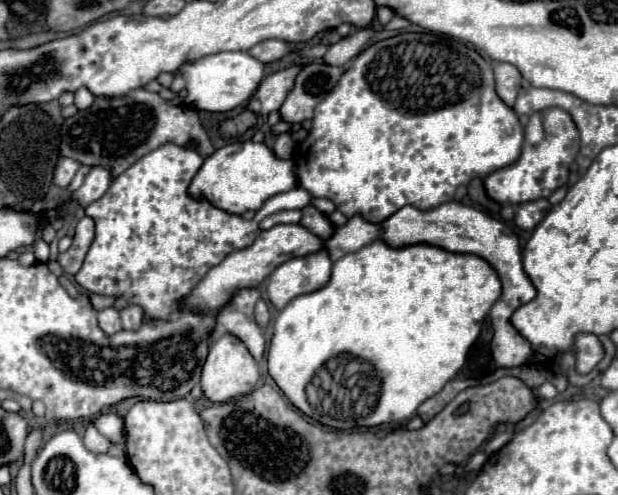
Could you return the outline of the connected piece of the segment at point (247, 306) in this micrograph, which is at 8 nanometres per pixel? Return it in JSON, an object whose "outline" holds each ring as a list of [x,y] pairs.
{"outline":[[[257,289],[239,291],[231,299],[231,305],[227,305],[227,309],[219,313],[217,327],[213,329],[213,341],[225,333],[231,333],[245,343],[245,347],[257,361],[261,361],[265,353],[265,337],[263,329],[253,319],[253,309],[257,299],[259,299]]]}

